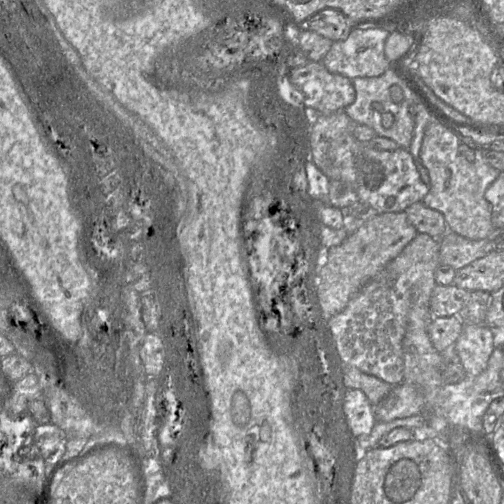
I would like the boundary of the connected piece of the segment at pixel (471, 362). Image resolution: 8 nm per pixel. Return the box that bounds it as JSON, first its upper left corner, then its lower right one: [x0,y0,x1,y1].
[454,324,495,376]

